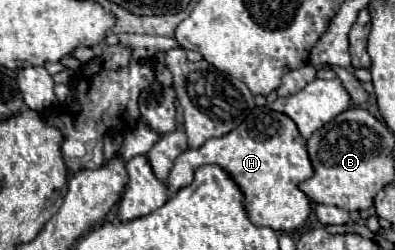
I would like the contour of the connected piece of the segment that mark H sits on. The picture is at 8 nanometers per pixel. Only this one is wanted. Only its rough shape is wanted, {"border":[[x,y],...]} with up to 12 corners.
{"border":[[269,106],[185,150],[171,192],[223,166],[255,226],[293,232],[313,176],[297,124]]}

